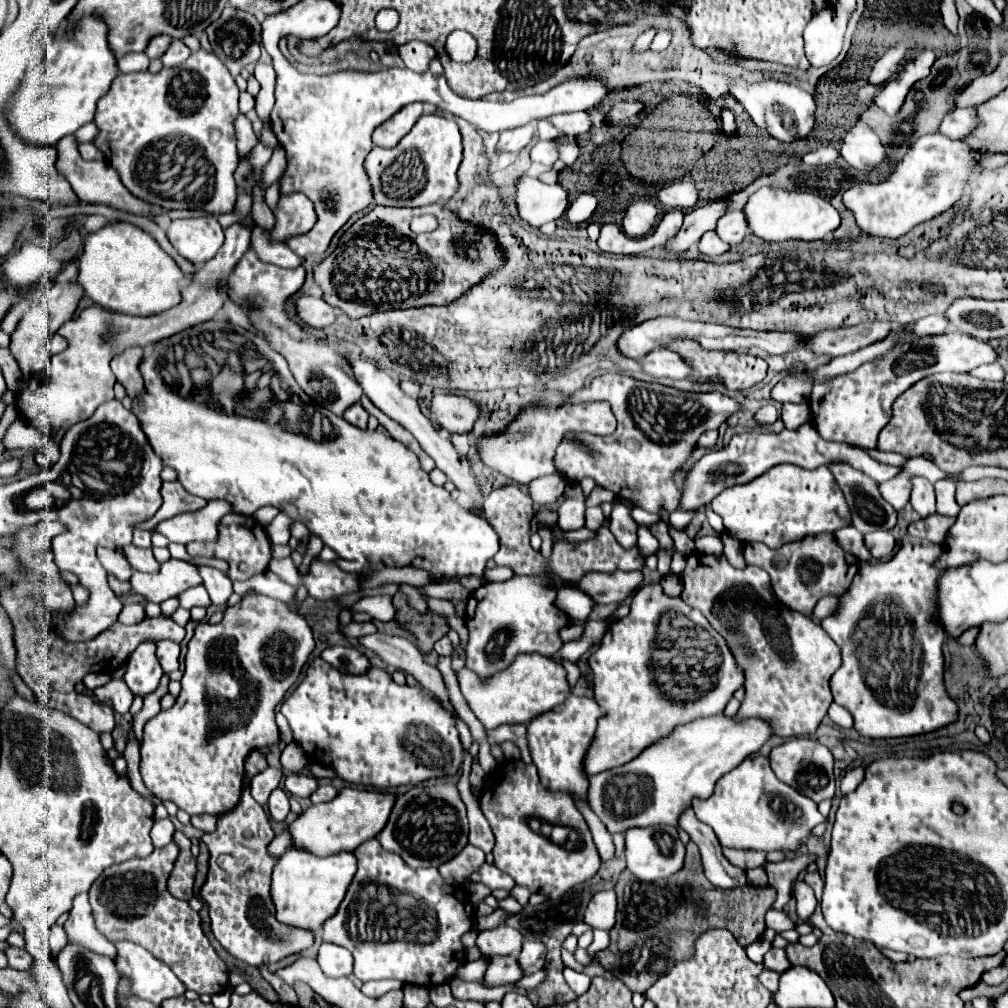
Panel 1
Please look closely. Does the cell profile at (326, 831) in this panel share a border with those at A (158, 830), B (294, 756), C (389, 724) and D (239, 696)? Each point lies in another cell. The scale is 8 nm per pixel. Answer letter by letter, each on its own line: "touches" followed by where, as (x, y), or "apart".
A: apart
B: apart
C: touches (372, 788)
D: apart

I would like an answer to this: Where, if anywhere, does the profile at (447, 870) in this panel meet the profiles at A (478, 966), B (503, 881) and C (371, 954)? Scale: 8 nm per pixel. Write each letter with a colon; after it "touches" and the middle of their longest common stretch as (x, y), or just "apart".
A: apart
B: touches (476, 870)
C: touches (445, 881)

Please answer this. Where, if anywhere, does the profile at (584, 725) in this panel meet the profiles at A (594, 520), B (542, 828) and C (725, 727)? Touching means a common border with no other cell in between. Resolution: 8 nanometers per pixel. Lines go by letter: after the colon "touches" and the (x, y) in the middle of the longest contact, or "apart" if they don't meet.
A: apart
B: touches (544, 786)
C: touches (588, 789)

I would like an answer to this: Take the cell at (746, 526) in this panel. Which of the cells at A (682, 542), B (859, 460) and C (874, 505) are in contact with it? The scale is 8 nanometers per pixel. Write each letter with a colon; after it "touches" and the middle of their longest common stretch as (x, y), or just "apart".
A: apart
B: touches (767, 471)
C: touches (842, 493)

